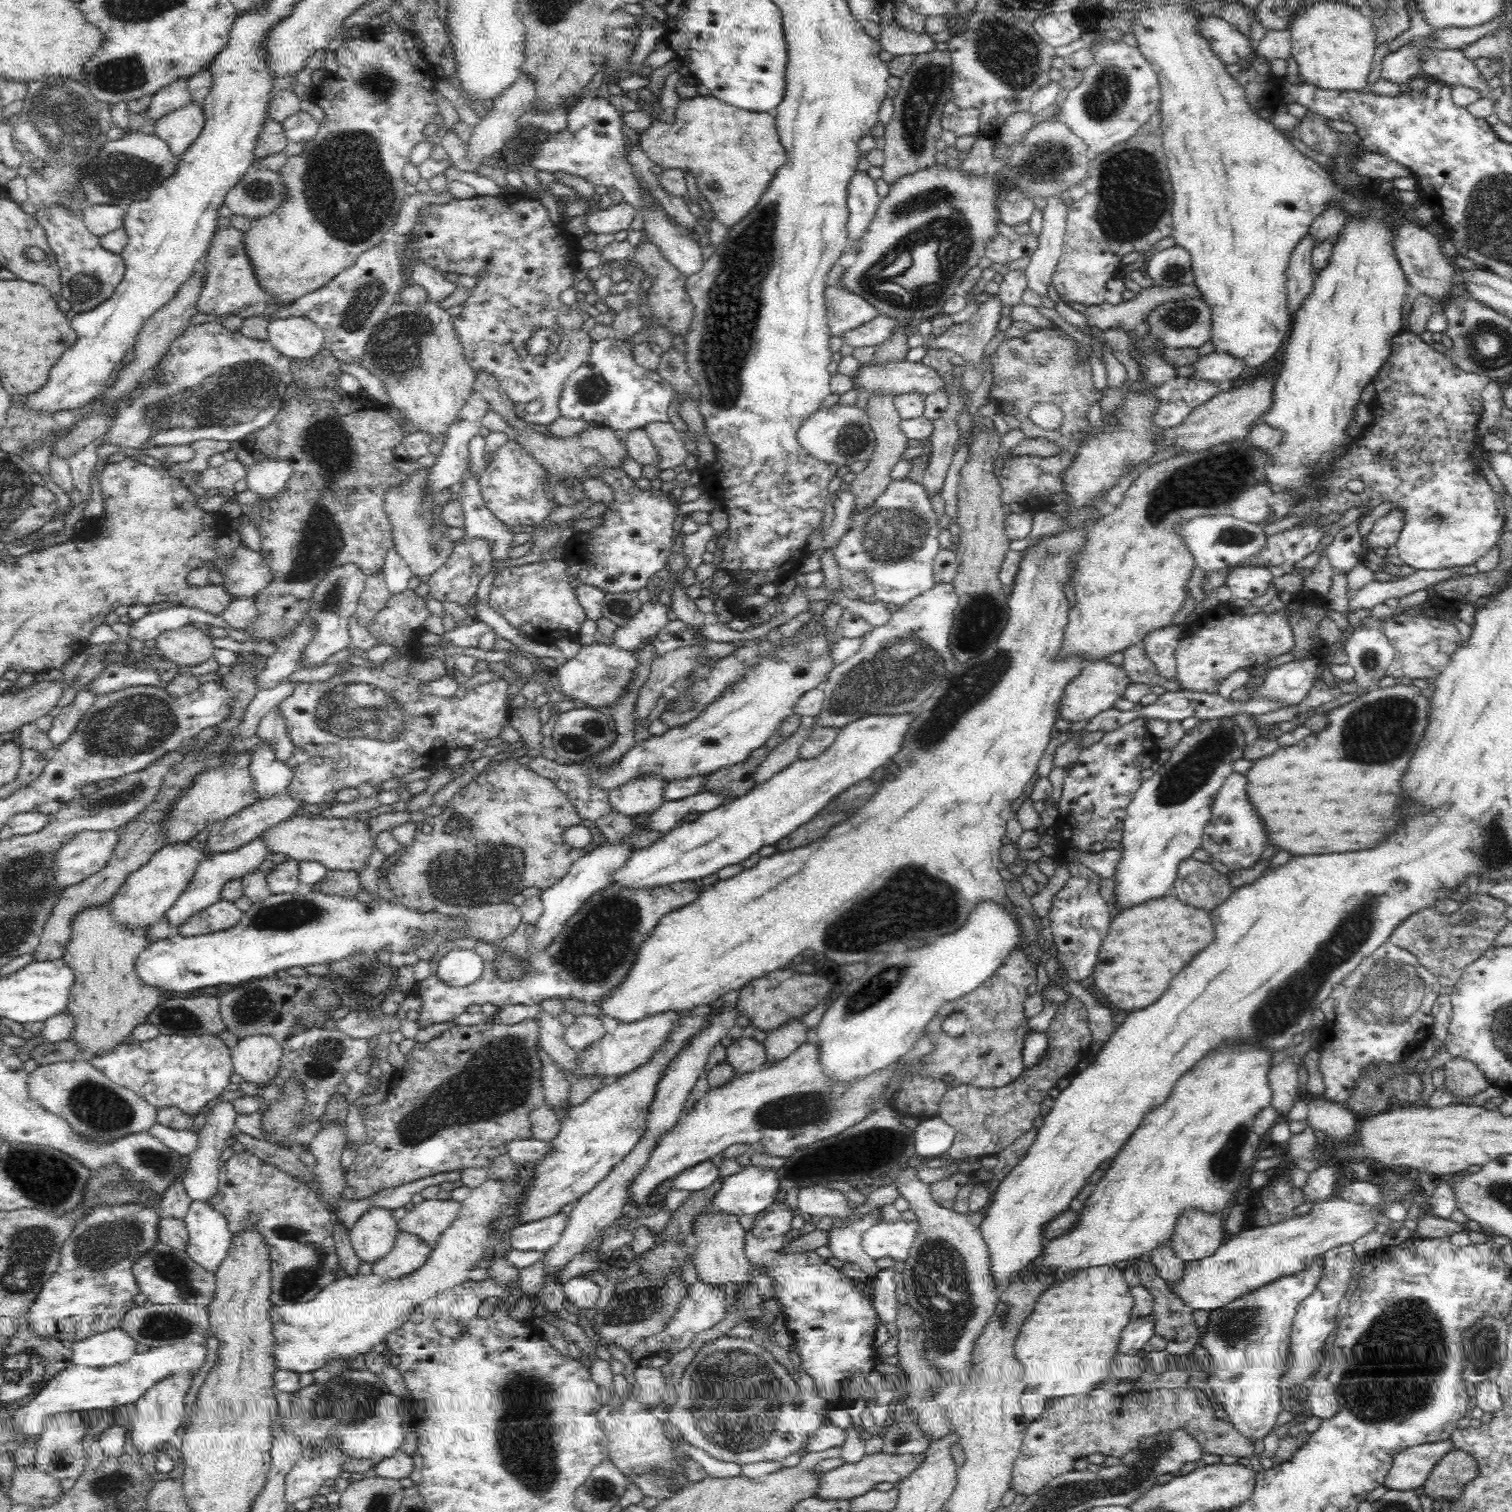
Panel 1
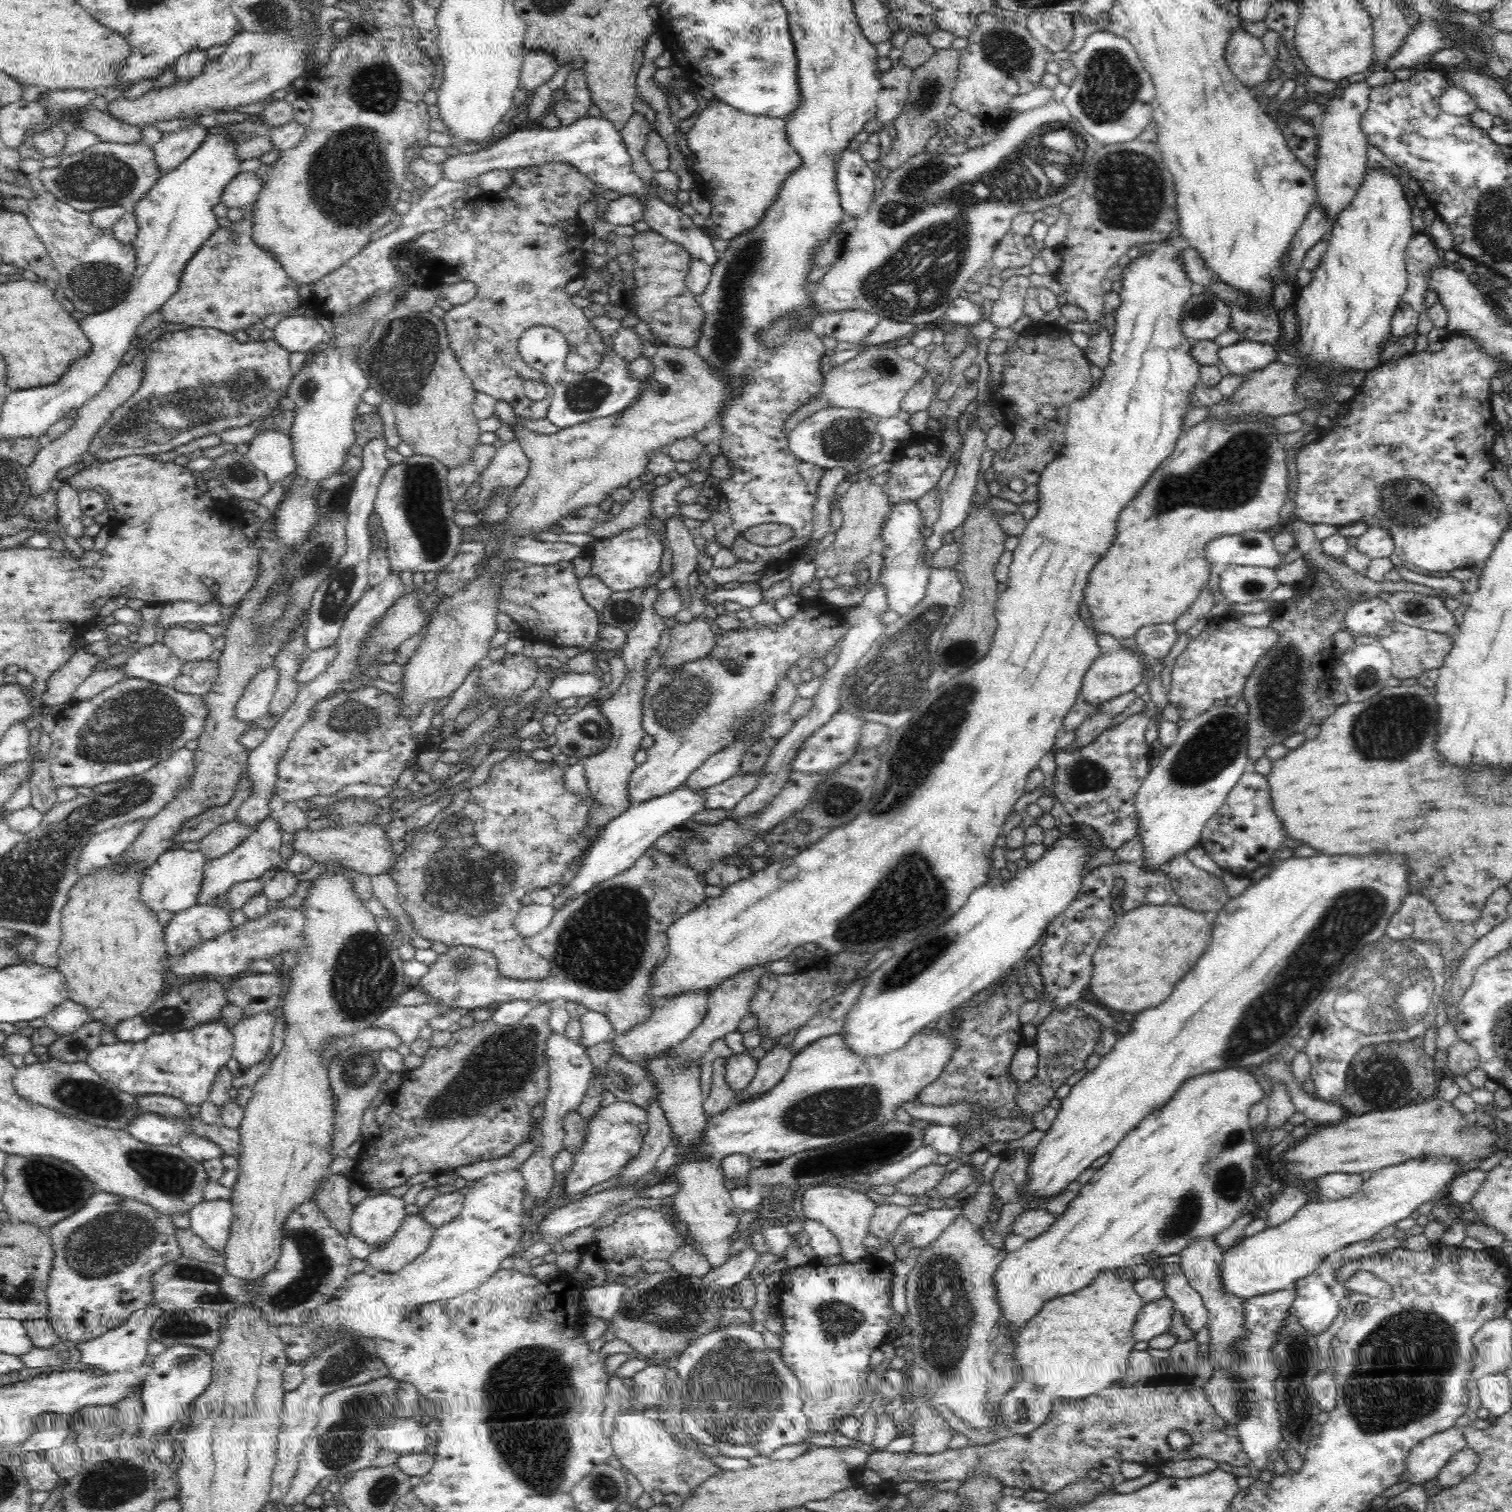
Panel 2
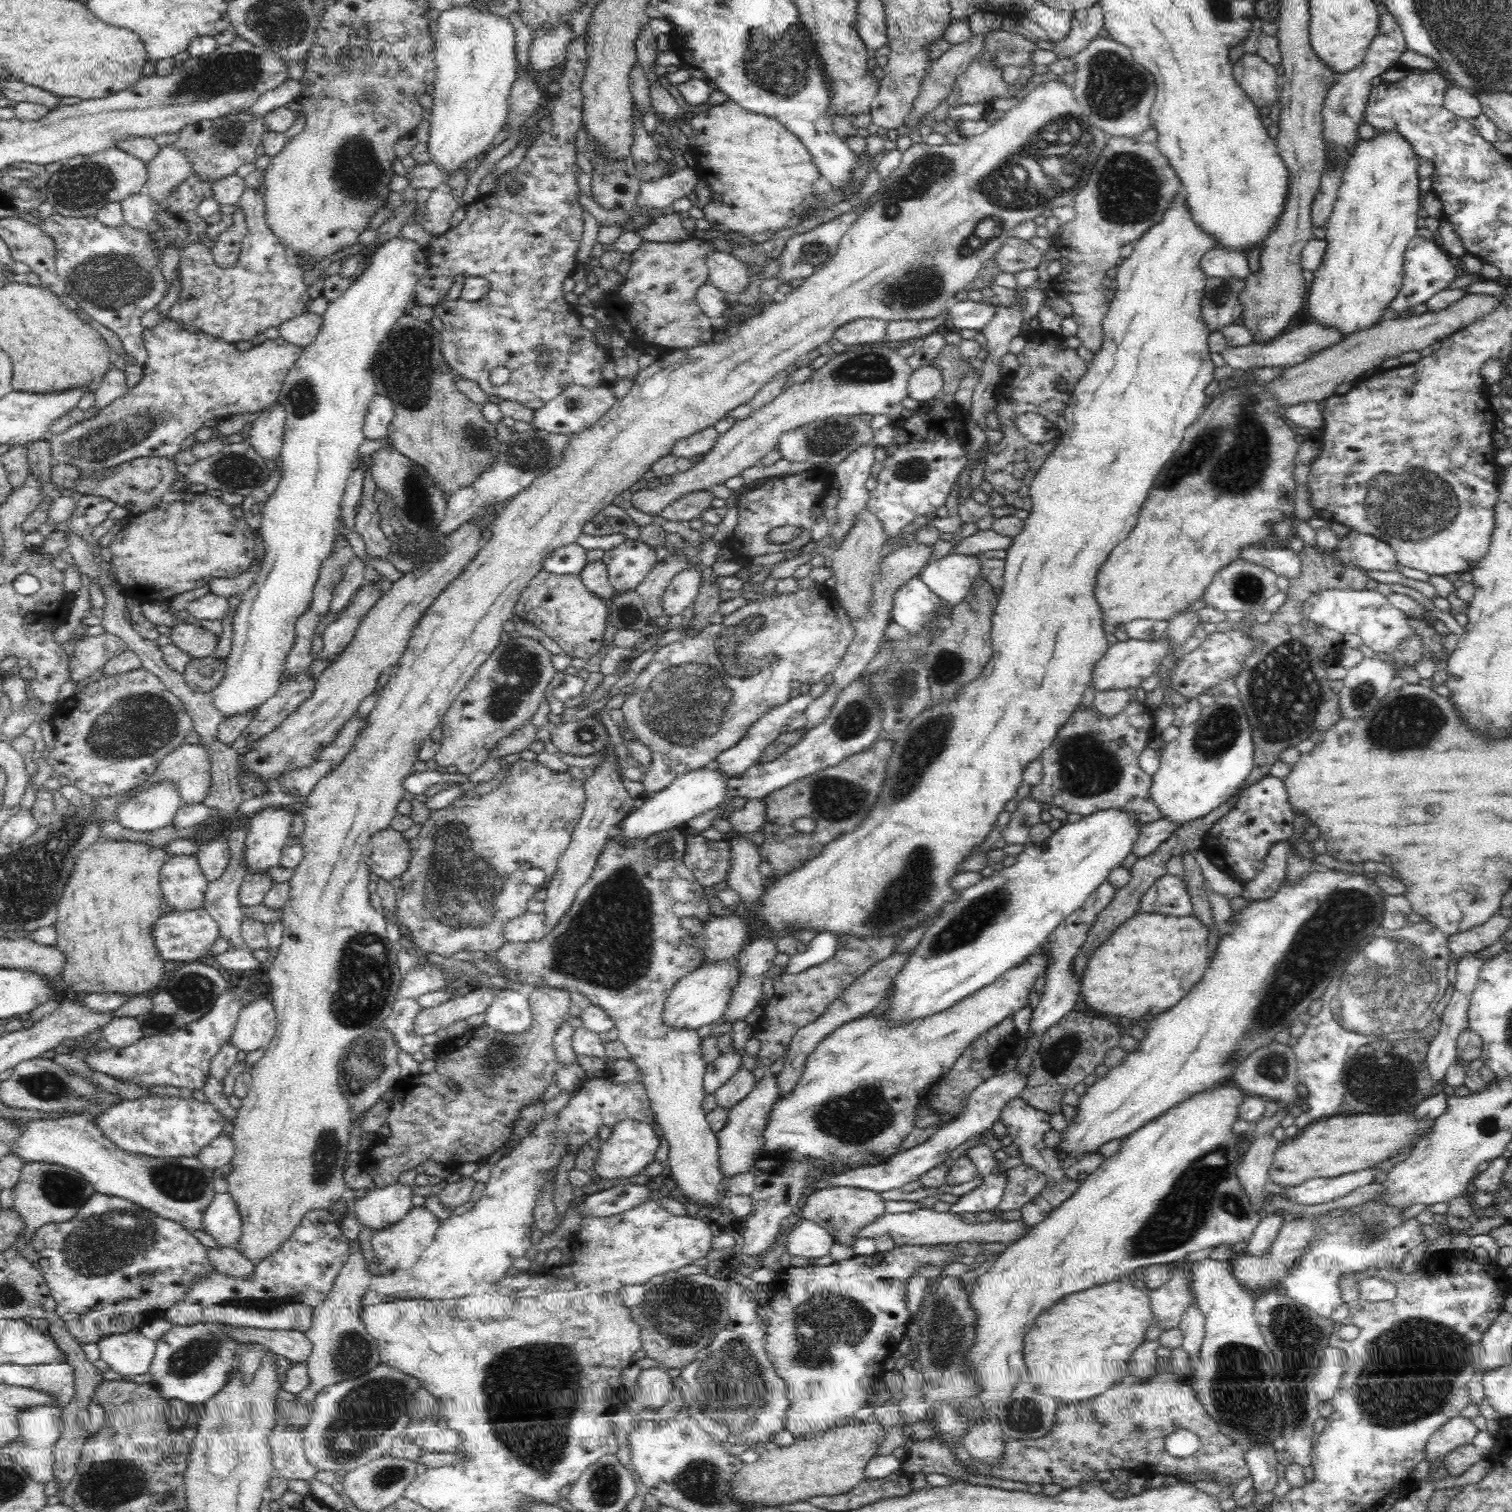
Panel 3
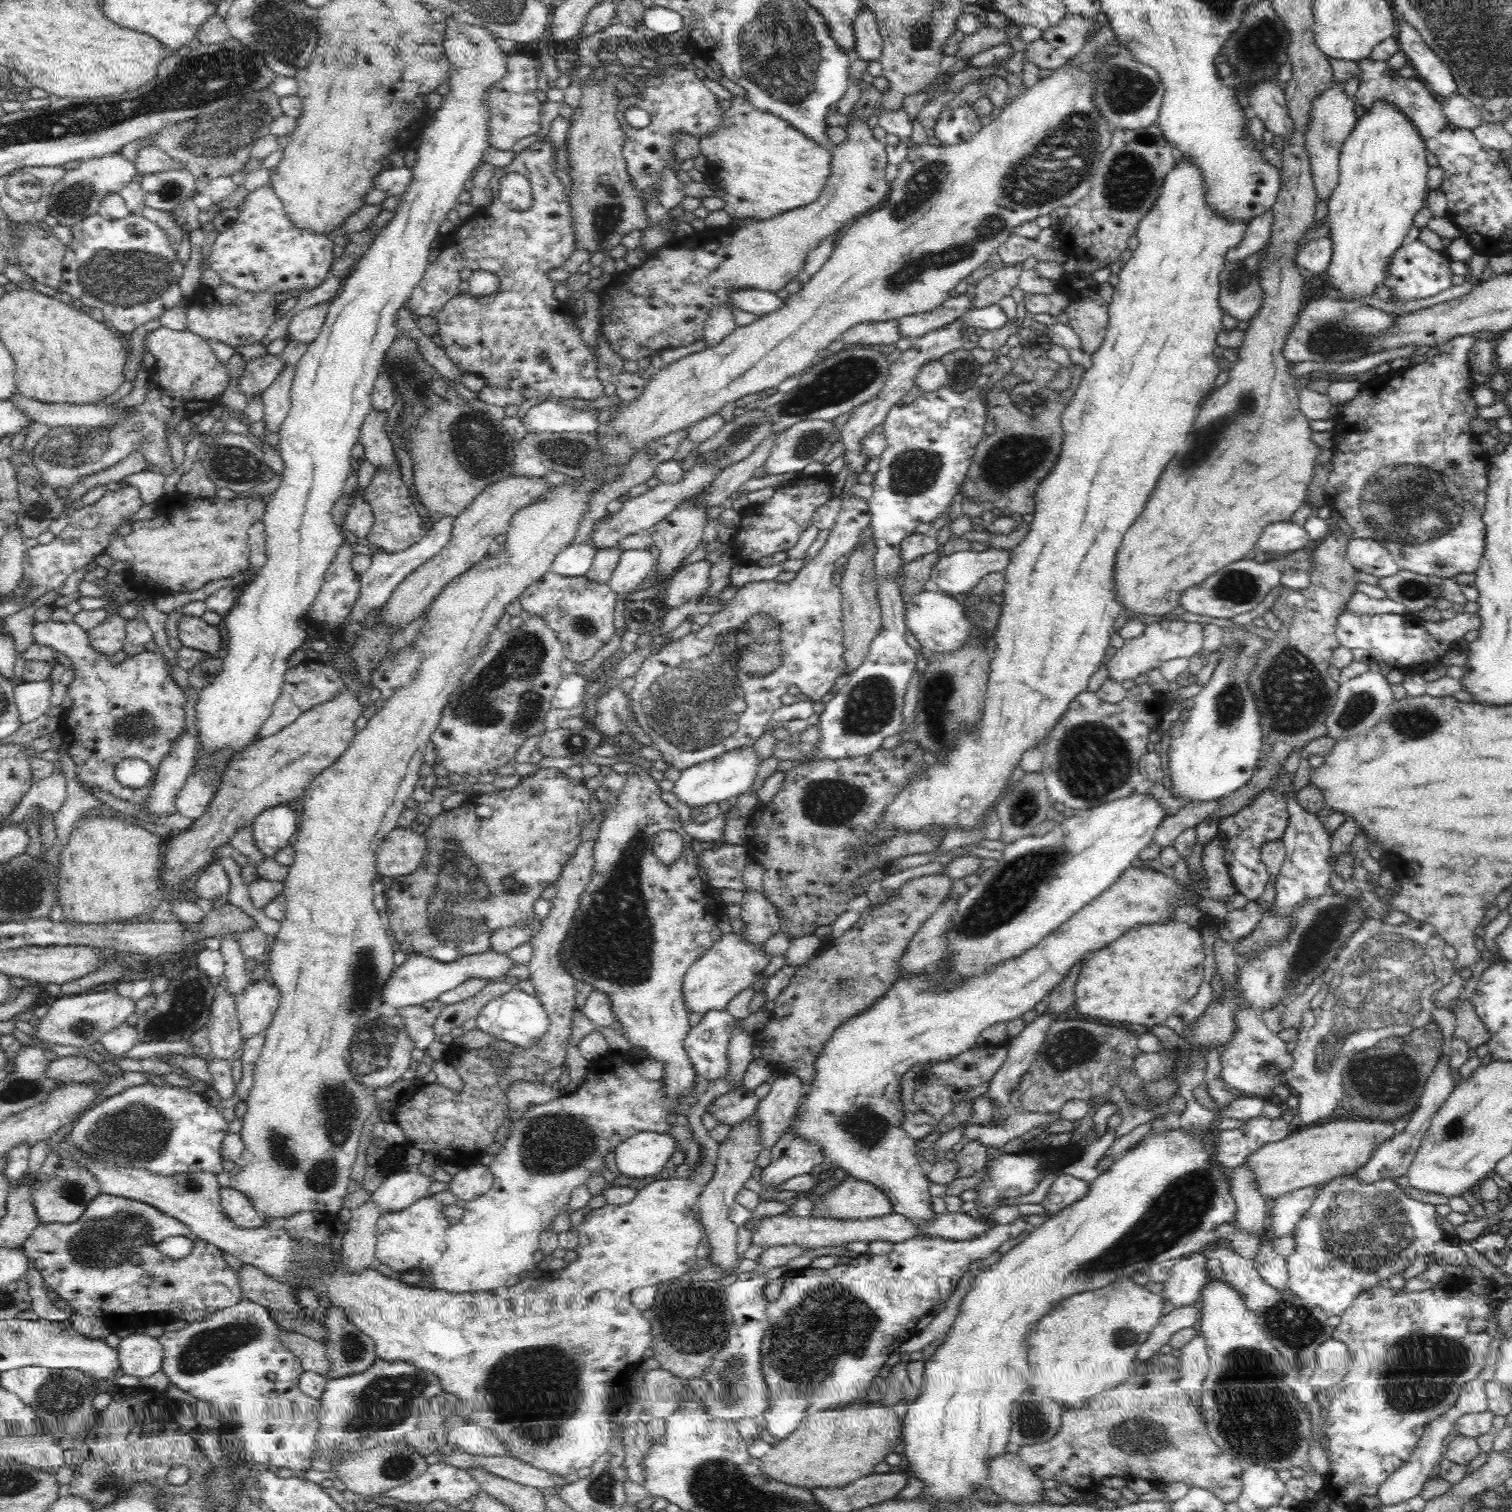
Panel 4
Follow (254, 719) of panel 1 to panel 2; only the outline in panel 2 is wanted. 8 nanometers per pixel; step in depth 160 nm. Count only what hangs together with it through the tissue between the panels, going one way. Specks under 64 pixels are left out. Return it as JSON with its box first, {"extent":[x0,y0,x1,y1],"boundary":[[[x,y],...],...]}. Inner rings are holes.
{"extent":[296,640,337,686],"boundary":[[[332,640],[322,650],[308,651],[304,662],[300,665],[298,674],[296,674],[296,683],[300,686],[308,685],[312,680],[318,678],[320,674],[326,673],[337,654],[337,640]]]}

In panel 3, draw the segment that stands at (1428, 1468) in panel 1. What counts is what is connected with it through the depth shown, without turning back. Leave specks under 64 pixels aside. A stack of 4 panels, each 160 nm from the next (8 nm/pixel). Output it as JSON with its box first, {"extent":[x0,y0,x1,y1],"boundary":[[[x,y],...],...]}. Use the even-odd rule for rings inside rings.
{"extent":[1425,1415,1480,1462],"boundary":[[[1461,1415],[1448,1420],[1436,1430],[1425,1446],[1425,1460],[1436,1462],[1443,1460],[1444,1456],[1456,1446],[1473,1444],[1480,1431],[1471,1419]]]}

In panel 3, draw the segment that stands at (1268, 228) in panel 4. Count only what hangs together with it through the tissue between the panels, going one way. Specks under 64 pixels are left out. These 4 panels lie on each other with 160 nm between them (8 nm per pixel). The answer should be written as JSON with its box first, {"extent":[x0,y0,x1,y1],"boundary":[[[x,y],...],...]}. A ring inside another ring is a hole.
{"extent":[1200,246,1251,279],"boundary":[[[1227,246],[1209,250],[1201,258],[1200,266],[1208,277],[1246,279],[1251,273],[1245,253]]]}

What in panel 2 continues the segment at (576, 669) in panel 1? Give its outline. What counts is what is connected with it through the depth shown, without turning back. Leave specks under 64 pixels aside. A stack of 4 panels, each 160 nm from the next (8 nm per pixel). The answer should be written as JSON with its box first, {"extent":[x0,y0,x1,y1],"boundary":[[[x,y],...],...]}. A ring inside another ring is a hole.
{"extent":[548,671,607,701],"boundary":[[[602,671],[596,674],[564,673],[551,682],[548,693],[555,701],[562,701],[570,696],[582,698],[597,693],[607,682]]]}

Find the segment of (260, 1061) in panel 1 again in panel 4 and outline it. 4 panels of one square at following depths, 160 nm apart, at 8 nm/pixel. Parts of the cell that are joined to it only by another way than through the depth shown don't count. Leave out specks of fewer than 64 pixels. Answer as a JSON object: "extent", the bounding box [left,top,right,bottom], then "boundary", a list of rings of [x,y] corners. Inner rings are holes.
{"extent":[236,978,280,1040],"boundary":[[[262,978],[249,981],[236,996],[243,1040],[268,1029],[279,1006],[280,989]]]}

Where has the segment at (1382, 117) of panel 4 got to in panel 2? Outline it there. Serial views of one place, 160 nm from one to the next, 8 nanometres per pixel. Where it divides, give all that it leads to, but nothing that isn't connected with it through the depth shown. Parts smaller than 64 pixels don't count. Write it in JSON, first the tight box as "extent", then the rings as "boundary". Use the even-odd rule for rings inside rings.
{"extent":[1296,166,1416,371],"boundary":[[[1367,166],[1356,195],[1332,221],[1331,238],[1320,264],[1311,271],[1311,280],[1296,297],[1298,337],[1296,345],[1311,362],[1322,362],[1334,370],[1358,368],[1369,371],[1381,365],[1379,356],[1391,334],[1390,322],[1407,288],[1407,244],[1416,234],[1412,229],[1412,211],[1398,175],[1383,166]]]}

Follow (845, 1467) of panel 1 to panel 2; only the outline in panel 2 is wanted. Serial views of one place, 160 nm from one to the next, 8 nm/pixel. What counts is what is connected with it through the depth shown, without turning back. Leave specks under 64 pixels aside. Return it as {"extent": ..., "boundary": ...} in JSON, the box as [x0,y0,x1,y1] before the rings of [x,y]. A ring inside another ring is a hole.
{"extent":[854,1380,1252,1494],"boundary":[[[1149,1380],[1147,1385],[1138,1388],[1124,1388],[1122,1384],[1115,1383],[1099,1393],[1092,1394],[1088,1398],[1070,1400],[1053,1399],[1048,1422],[1034,1430],[1028,1436],[1016,1436],[1006,1434],[987,1445],[964,1446],[956,1449],[946,1449],[944,1452],[933,1455],[918,1455],[912,1453],[891,1453],[886,1450],[871,1453],[868,1461],[863,1466],[854,1468],[862,1470],[869,1468],[881,1474],[882,1480],[889,1480],[893,1485],[916,1480],[916,1482],[940,1482],[943,1480],[959,1480],[982,1475],[992,1477],[1004,1487],[1019,1488],[1024,1491],[1040,1490],[1056,1494],[1076,1481],[1083,1481],[1088,1477],[1088,1471],[1096,1468],[1098,1463],[1105,1458],[1115,1458],[1122,1462],[1136,1462],[1144,1466],[1153,1466],[1156,1463],[1162,1465],[1165,1462],[1175,1460],[1194,1460],[1195,1458],[1210,1458],[1217,1463],[1226,1463],[1230,1466],[1250,1467],[1252,1464],[1246,1456],[1238,1430],[1227,1424],[1212,1408],[1207,1400],[1202,1387],[1195,1386],[1190,1382],[1155,1382]],[[1180,1429],[1190,1437],[1192,1444],[1189,1449],[1182,1452],[1170,1450],[1166,1445],[1166,1437],[1172,1430]]]}

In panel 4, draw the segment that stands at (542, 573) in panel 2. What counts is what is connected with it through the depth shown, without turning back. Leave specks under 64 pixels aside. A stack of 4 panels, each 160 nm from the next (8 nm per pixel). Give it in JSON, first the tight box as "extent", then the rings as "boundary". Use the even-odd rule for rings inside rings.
{"extent":[519,570,619,664],"boundary":[[[549,570],[524,588],[519,596],[521,606],[530,614],[539,614],[556,631],[565,656],[578,664],[592,658],[614,636],[614,606],[619,596],[606,582],[590,578],[568,578]]]}

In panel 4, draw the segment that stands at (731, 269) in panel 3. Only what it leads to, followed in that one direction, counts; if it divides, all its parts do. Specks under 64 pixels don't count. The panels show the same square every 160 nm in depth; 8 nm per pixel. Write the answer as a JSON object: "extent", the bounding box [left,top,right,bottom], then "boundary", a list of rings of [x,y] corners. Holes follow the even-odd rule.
{"extent":[731,289,784,318],"boundary":[[[740,289],[731,295],[731,302],[744,312],[751,312],[758,318],[778,310],[784,301],[776,293],[766,292],[758,289]]]}

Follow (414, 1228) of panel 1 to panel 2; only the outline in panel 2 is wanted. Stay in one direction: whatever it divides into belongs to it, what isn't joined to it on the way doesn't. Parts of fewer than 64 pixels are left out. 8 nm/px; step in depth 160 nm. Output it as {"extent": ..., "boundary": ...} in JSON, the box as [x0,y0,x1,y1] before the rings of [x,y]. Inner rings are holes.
{"extent":[420,1191,465,1229],"boundary":[[[457,1191],[439,1194],[420,1210],[421,1217],[434,1229],[450,1222],[462,1210],[465,1194]]]}

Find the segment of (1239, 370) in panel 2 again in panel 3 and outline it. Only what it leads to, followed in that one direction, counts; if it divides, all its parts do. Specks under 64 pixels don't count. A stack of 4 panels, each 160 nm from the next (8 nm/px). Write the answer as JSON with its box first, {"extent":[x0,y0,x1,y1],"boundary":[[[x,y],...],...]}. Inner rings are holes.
{"extent":[1221,320,1350,370],"boundary":[[[1307,320],[1304,324],[1295,327],[1288,333],[1284,333],[1270,341],[1267,345],[1246,345],[1228,347],[1221,352],[1226,365],[1235,370],[1248,370],[1254,366],[1294,366],[1308,360],[1325,348],[1338,344],[1341,340],[1349,337],[1350,334],[1343,334],[1335,326],[1322,326],[1317,320]]]}

